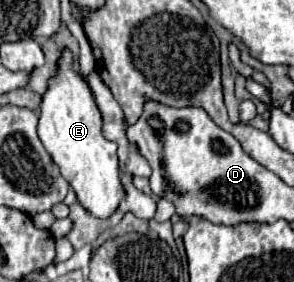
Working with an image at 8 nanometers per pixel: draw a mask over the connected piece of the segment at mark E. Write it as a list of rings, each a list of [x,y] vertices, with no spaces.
[[[66,47],[56,61],[56,73],[48,79],[48,89],[40,103],[40,125],[38,135],[50,153],[52,161],[60,167],[62,177],[76,191],[78,201],[94,217],[110,217],[124,197],[120,185],[116,143],[102,135],[102,113],[92,97],[88,83],[74,69],[76,57]]]

